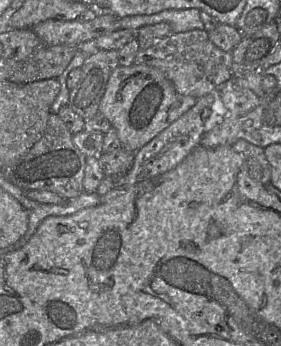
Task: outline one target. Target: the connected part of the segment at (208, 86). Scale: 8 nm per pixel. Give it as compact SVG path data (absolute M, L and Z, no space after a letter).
M198 29L173 33L146 49L140 49L133 64L159 69L179 94L196 99L205 96L233 77L231 52L218 48L208 39L205 30Z

